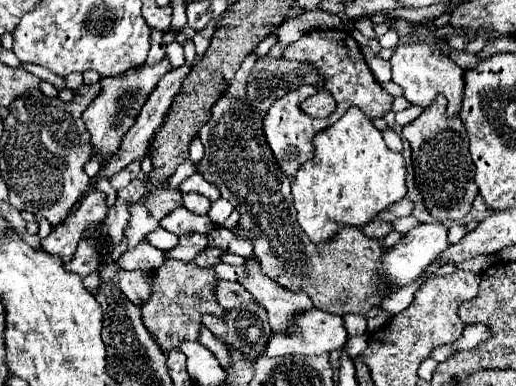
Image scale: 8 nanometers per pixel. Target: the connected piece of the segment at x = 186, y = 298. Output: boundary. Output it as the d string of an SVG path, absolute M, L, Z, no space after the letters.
M168 259L156 271L156 279L152 285L154 293L142 305L142 319L146 329L156 337L164 353L178 347L180 339L196 341L196 335L202 327L200 319L204 313L214 313L214 315L224 313L224 309L214 299L214 283L216 283L214 269L198 267L194 263L182 263L176 259Z

